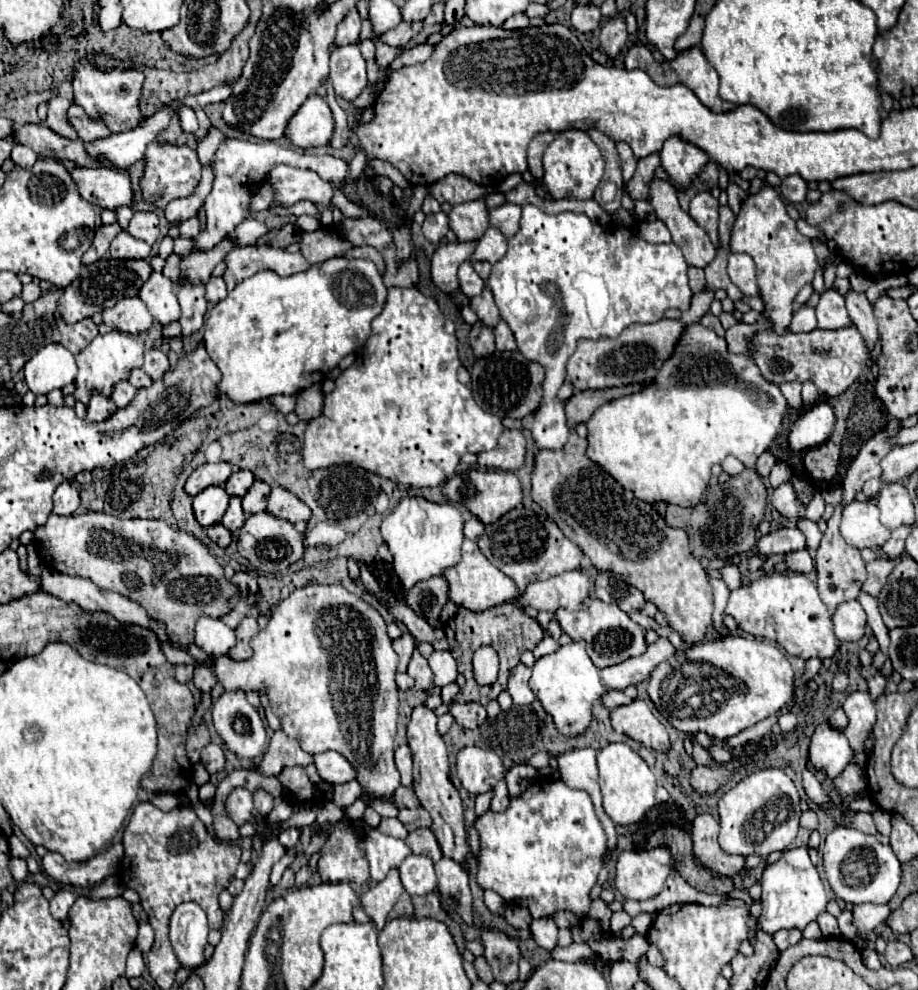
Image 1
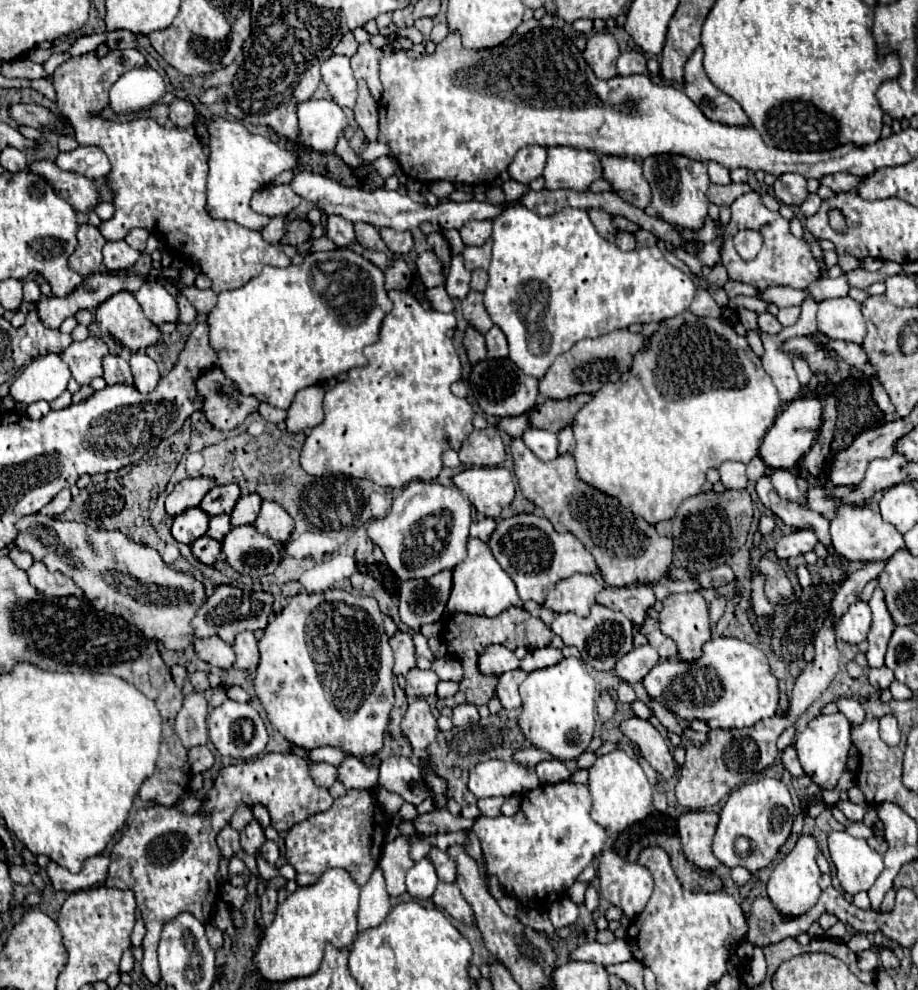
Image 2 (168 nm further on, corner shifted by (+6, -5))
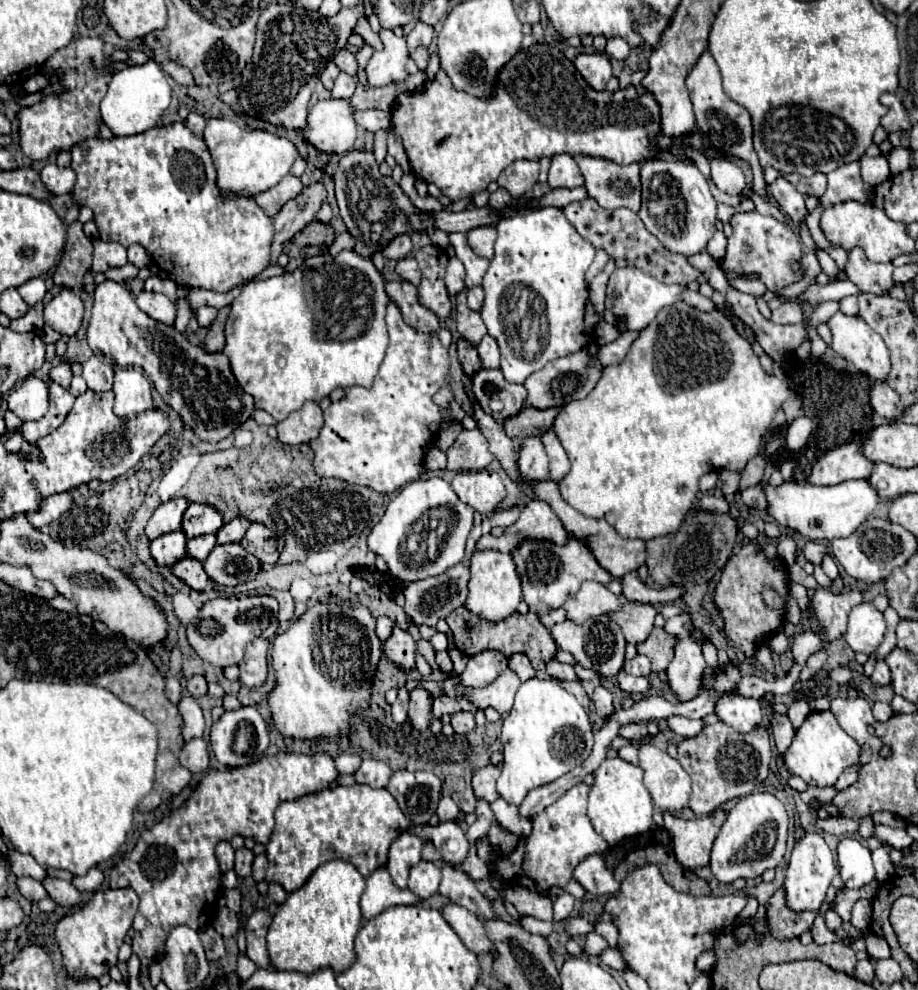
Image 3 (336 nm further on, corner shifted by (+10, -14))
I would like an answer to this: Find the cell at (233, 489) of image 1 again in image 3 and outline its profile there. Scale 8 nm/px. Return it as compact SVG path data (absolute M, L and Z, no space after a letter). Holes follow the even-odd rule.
M190 503L188 509L184 511L182 531L188 539L206 533L216 533L220 527L222 527L222 515L214 507L202 503Z

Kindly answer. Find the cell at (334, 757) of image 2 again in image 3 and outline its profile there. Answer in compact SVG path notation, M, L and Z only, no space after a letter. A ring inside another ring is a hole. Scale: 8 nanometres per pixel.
M340 753L336 757L336 767L340 773L356 773L360 767L362 759L358 755L350 755L350 753Z

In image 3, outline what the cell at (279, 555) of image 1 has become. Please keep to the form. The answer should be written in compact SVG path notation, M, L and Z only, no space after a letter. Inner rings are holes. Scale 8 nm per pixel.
M240 543L216 545L204 561L206 575L218 585L240 585L252 581L260 571L260 563L254 555L248 555Z

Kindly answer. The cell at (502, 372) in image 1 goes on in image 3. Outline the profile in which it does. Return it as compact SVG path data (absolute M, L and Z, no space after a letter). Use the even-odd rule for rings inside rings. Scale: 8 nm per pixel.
M480 369L472 377L472 391L482 409L498 421L516 415L524 407L526 399L526 389L522 385L508 383L500 369Z

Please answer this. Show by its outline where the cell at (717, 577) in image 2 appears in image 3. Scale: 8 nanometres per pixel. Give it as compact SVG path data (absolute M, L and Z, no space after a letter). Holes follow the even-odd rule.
M638 571L626 573L624 577L620 577L620 583L622 583L622 595L628 601L638 601L638 603L652 603L652 605L674 603L682 595L682 589L678 589L678 587L672 587L672 591L652 591L652 589L648 589L644 585L644 581L640 579Z

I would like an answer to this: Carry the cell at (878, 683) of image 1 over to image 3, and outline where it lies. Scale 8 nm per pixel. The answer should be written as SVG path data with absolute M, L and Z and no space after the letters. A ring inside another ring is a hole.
M878 661L876 663L876 669L874 669L870 681L874 685L888 685L890 683L890 669L888 669L888 665L884 661Z

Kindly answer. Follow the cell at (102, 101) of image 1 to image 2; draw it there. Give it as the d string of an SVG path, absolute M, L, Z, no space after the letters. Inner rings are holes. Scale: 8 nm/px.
M137 49L108 52L106 56L98 56L98 52L92 50L66 60L52 76L58 94L58 110L72 124L78 144L100 146L112 162L108 182L116 194L116 212L108 222L100 224L102 236L106 240L122 240L132 228L156 230L172 256L196 264L200 262L200 268L212 280L212 290L216 294L244 286L260 274L262 266L290 266L292 262L284 250L264 242L260 232L248 230L232 220L214 220L208 216L204 208L208 162L196 134L180 128L166 130L152 118L134 118L126 122L102 118L102 110L110 102L108 92L112 84L124 72L142 68L144 64L144 54Z

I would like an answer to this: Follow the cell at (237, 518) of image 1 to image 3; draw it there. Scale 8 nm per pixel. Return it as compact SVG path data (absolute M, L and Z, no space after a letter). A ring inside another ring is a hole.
M200 535L196 539L188 539L186 555L204 563L204 559L208 557L208 553L212 551L214 545L216 545L216 537L214 535Z

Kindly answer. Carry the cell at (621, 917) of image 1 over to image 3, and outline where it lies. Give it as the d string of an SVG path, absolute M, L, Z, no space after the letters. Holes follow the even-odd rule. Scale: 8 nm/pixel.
M588 933L588 935L586 935L586 947L584 947L584 951L586 951L588 955L600 955L606 947L608 947L606 939L600 937L598 933Z

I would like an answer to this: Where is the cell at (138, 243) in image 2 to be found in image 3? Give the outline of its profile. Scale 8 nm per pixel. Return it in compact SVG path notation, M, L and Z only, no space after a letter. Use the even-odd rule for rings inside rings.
M132 245L132 247L128 247L128 263L132 263L136 269L148 267L150 265L150 255L146 253L144 247Z

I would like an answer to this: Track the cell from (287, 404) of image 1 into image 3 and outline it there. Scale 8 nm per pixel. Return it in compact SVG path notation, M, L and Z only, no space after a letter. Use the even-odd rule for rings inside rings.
M106 279L94 289L88 345L92 351L100 349L104 355L110 353L116 365L142 367L164 403L172 405L184 425L202 441L218 443L226 439L254 411L252 395L238 385L224 353L210 353L204 347L190 343L188 337L178 333L172 325L154 321L138 309L134 295L116 281Z

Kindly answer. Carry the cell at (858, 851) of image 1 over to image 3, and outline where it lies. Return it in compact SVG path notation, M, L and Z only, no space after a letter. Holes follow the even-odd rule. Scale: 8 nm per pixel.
M844 837L838 843L838 865L848 889L860 889L874 879L870 849L854 837Z

